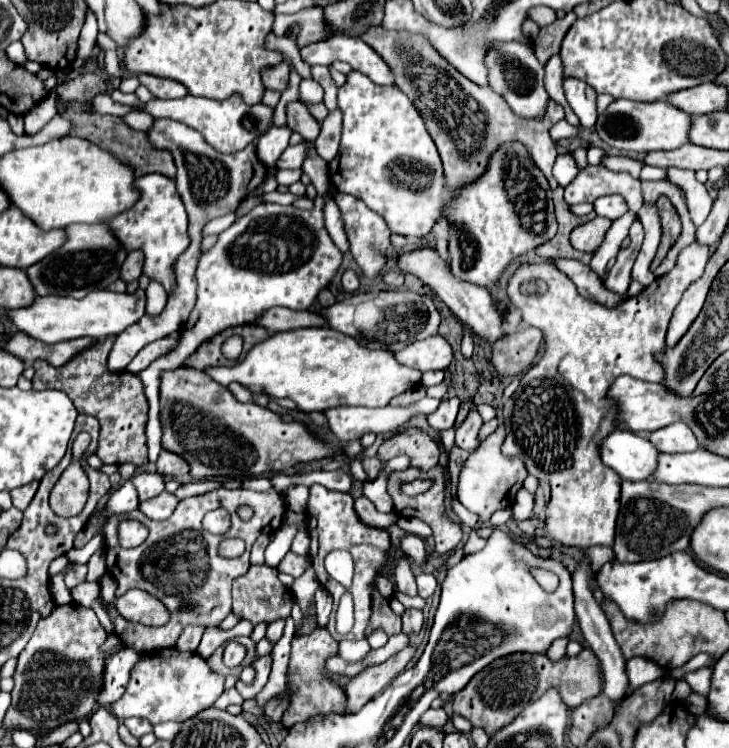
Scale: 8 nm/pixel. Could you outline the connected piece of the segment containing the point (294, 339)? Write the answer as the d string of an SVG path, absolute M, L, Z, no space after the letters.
M332 328L278 332L254 344L236 366L208 368L206 374L224 386L240 382L252 394L290 398L304 412L324 412L334 406L382 408L394 396L420 384L420 372L398 364L392 352L362 348L354 338L334 332Z

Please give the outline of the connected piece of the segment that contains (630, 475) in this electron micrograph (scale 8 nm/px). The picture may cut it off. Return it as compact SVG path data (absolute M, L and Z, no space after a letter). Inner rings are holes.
M614 430L600 442L600 458L624 480L650 480L658 450L634 432Z

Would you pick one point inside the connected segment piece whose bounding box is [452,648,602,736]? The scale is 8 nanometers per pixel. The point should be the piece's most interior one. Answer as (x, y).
(499, 693)

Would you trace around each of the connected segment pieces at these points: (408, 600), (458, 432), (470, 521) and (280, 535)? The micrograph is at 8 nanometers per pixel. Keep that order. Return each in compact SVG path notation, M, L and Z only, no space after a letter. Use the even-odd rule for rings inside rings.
M393 583L393 590L394 594L393 596L400 601L405 608L418 608L418 610L424 610L424 606L426 606L426 600L424 598L420 598L420 596L410 597L406 596L405 594L402 594L396 586L396 584Z
M472 404L470 414L455 430L455 444L469 452L476 450L478 448L478 430L480 430L480 426L482 426L482 418L476 410L476 404Z
M452 500L452 510L454 510L454 514L460 518L460 522L462 522L462 524L470 526L472 530L476 530L476 524L478 524L476 516L474 516L472 512L468 512L468 510L458 502L458 500Z
M282 526L276 534L274 540L266 548L266 566L276 568L282 560L282 556L290 550L292 538L296 536L296 526Z

